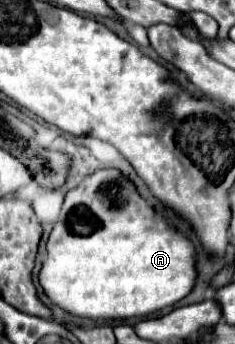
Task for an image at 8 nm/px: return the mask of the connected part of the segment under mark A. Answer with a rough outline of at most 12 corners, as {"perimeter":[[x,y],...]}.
{"perimeter":[[119,169],[69,189],[41,287],[77,317],[187,297],[197,251]]}

